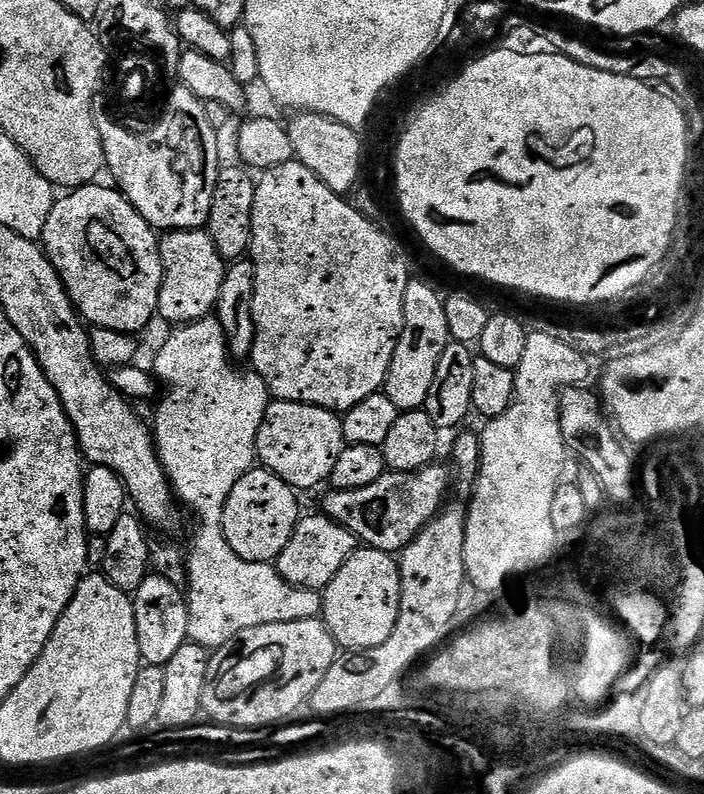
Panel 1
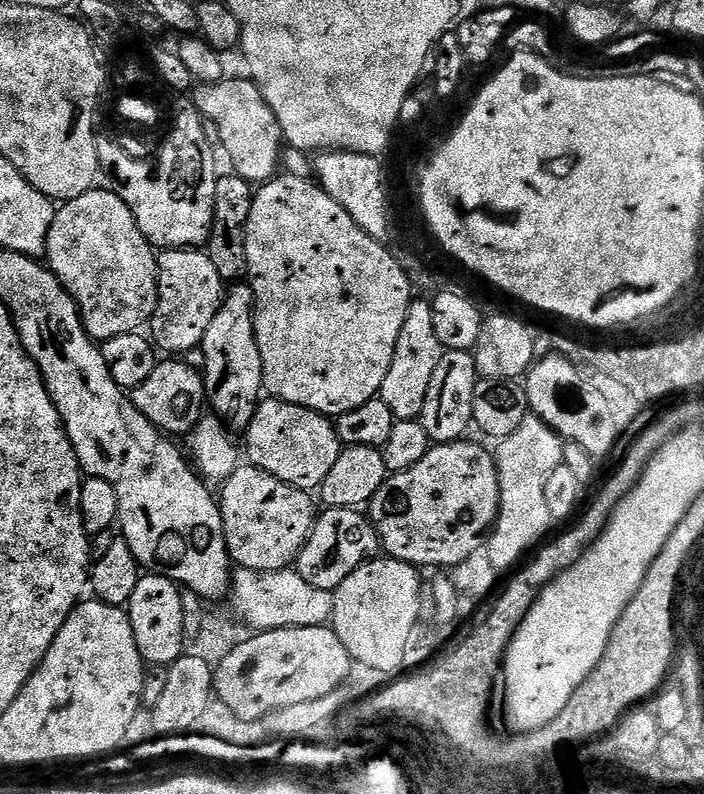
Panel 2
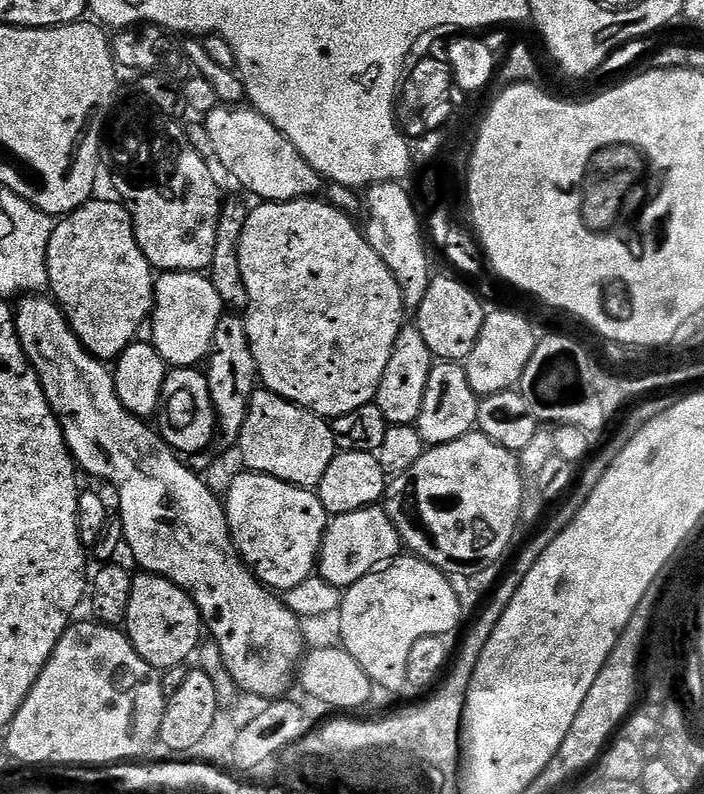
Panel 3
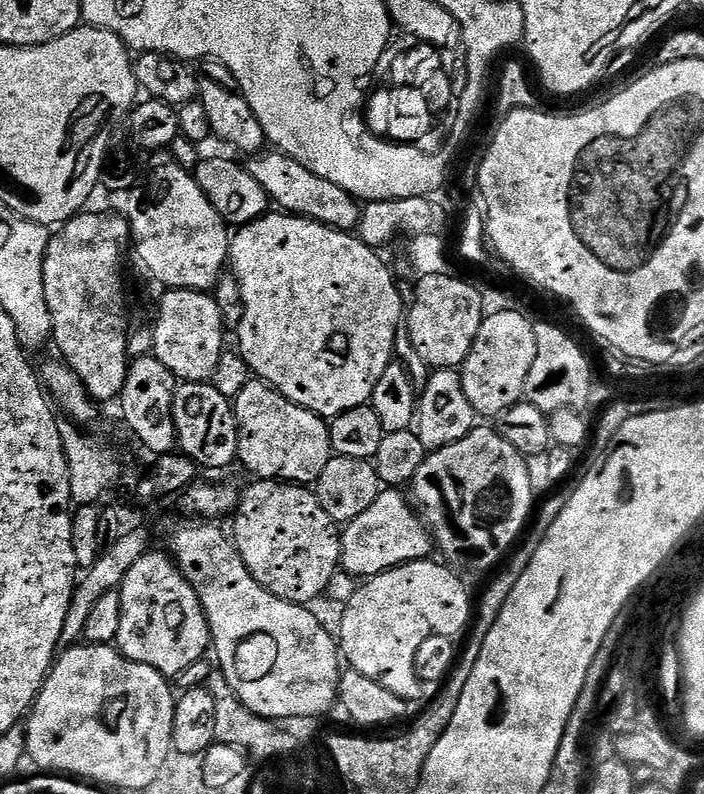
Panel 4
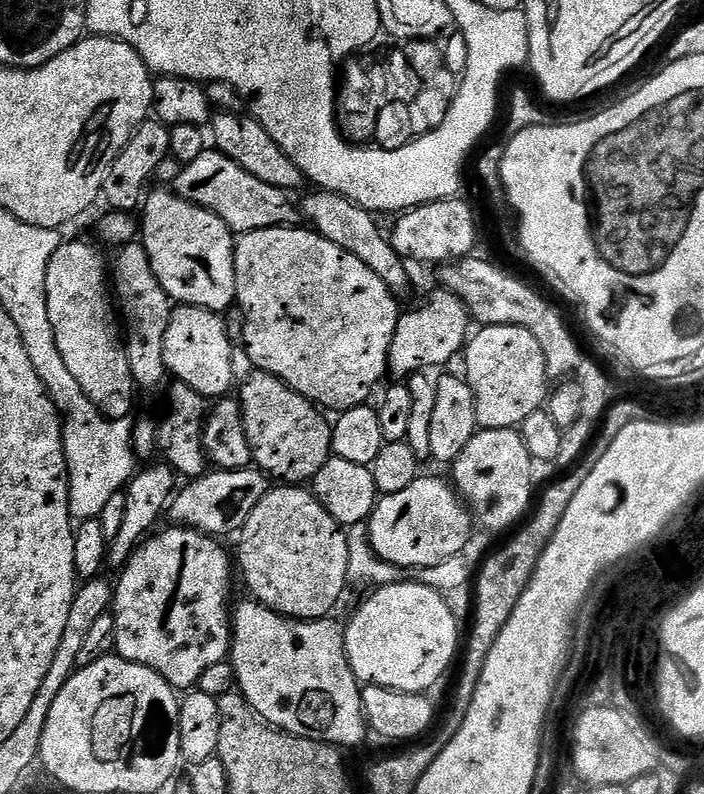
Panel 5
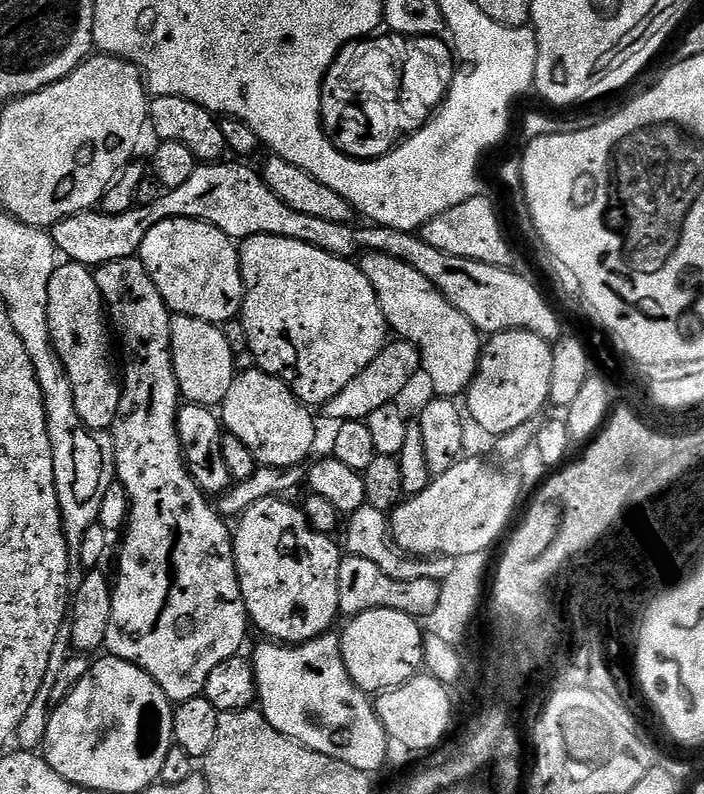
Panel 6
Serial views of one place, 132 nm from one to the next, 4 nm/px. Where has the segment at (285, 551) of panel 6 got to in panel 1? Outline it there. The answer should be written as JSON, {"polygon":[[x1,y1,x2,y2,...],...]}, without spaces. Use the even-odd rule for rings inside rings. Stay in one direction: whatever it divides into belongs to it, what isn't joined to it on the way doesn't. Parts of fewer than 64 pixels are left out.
{"polygon":[[253,466,238,482,234,482,234,490,230,490,230,498,226,498,226,506,222,514,224,537,246,562,262,562,272,564,286,550,286,542,294,534,296,524,302,518,300,504,296,501,297,489,292,488,278,474,263,466]]}

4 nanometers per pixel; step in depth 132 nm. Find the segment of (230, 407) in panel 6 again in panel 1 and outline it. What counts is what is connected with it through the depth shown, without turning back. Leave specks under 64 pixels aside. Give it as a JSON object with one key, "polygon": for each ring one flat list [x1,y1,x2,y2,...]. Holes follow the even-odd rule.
{"polygon":[[273,399,269,403,256,439,259,463,297,490,316,488,323,480,325,483,345,447,344,421,337,413,289,400]]}

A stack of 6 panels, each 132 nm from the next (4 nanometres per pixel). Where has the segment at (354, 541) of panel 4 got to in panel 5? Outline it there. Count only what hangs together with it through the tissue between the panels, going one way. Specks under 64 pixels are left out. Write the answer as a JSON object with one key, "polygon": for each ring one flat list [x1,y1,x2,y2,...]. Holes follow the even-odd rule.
{"polygon":[[421,474,417,476,406,490,398,490,398,494,380,496,376,508,368,517,368,537,376,555,388,564,399,568,429,568,438,566,438,562,446,562,446,558,454,558,454,554,465,551,469,547,468,539,472,536,474,521,471,511,466,507,463,499,447,479,439,480,436,476]]}

